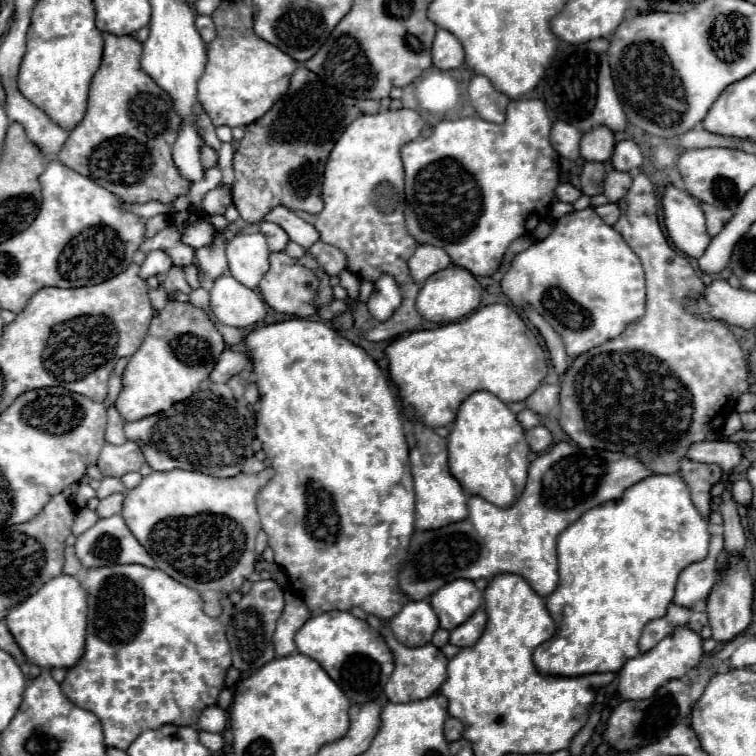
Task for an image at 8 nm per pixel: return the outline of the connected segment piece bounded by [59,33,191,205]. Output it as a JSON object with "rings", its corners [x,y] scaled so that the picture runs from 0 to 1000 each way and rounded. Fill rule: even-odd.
{"rings":[[[136,44],[139,65],[136,81],[128,97],[123,99],[118,115],[118,144],[110,160],[91,176],[89,189],[78,202],[78,213],[91,224],[128,239],[136,250],[144,250],[163,266],[176,269],[197,269],[210,266],[218,271],[231,269],[234,261],[247,258],[253,250],[253,239],[234,229],[234,218],[229,218],[229,192],[234,176],[239,171],[239,155],[231,147],[231,136],[221,120],[216,120],[189,91],[187,91],[187,70],[189,60],[173,46],[147,46]]]}

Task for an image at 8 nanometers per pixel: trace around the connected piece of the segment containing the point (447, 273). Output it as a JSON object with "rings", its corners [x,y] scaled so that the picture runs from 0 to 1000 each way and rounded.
{"rings":[[[591,353],[570,364],[552,390],[552,411],[570,427],[599,427],[626,414],[636,401],[636,380],[631,369],[612,353]]]}

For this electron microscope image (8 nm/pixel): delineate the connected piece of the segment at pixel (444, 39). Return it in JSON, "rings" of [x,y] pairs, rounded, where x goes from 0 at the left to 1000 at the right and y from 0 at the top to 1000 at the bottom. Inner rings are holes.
{"rings":[[[581,38],[573,54],[573,86],[581,94],[597,94],[610,89],[612,81],[615,81],[615,70],[604,49],[599,49],[589,38]]]}

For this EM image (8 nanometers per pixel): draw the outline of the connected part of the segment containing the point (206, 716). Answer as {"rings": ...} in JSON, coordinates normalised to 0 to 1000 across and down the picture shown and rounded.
{"rings":[[[274,935],[263,954],[261,954],[261,964],[263,967],[282,967],[282,970],[292,970],[298,964],[298,956],[300,956],[300,943],[292,940],[290,935]]]}

